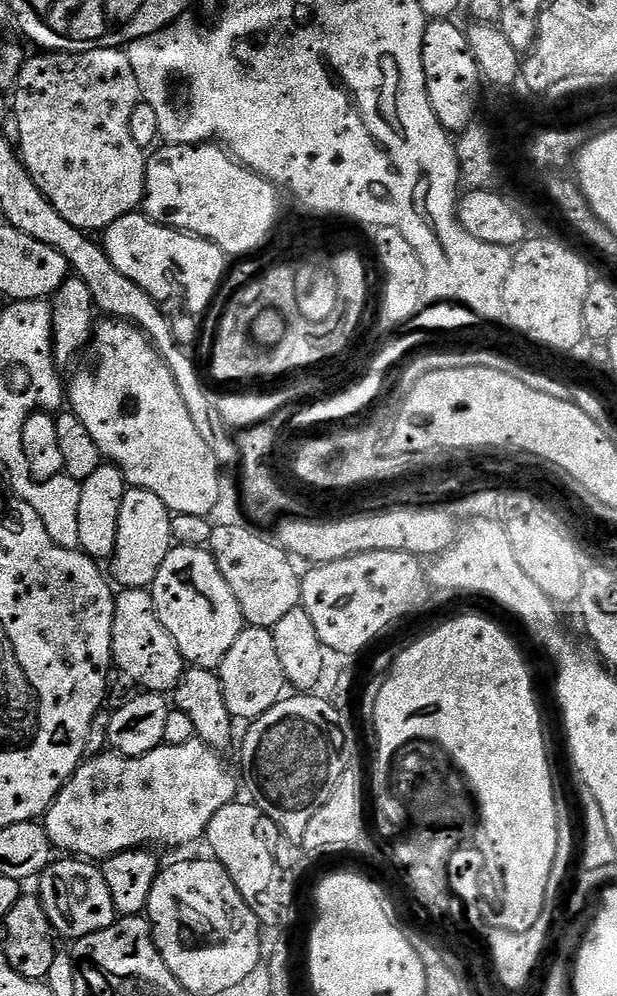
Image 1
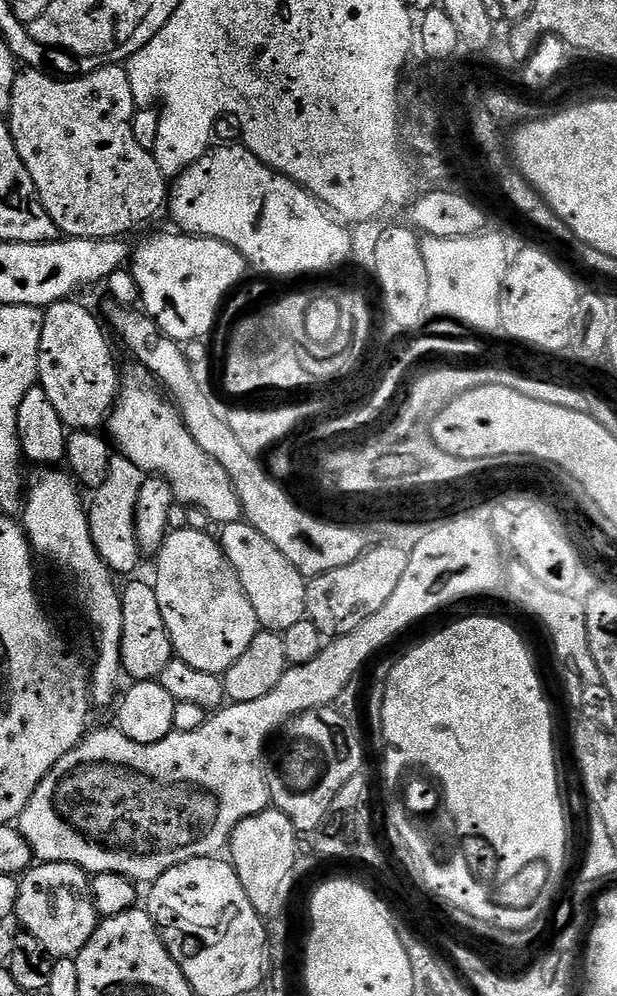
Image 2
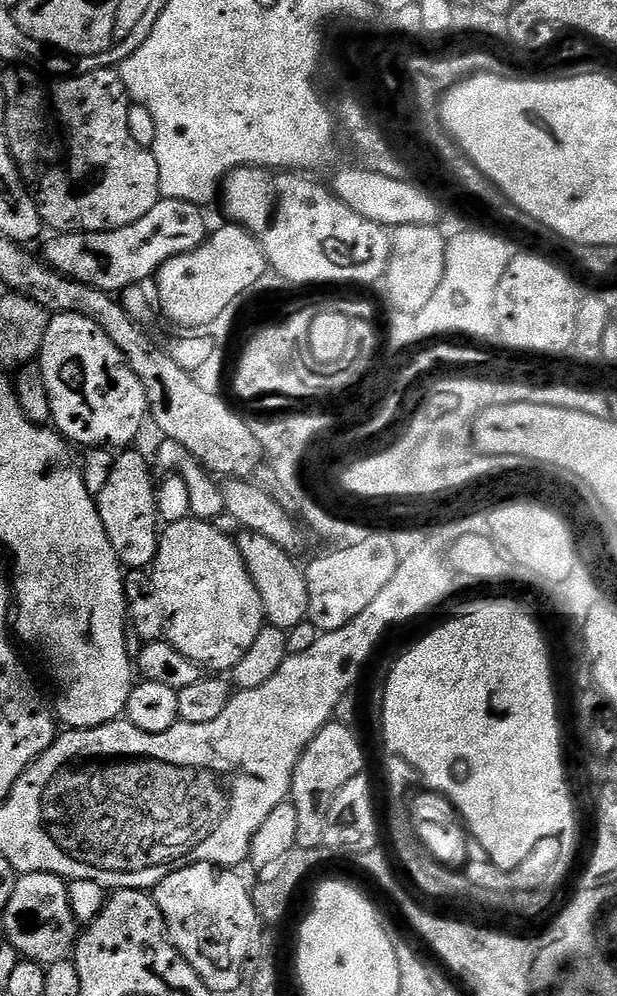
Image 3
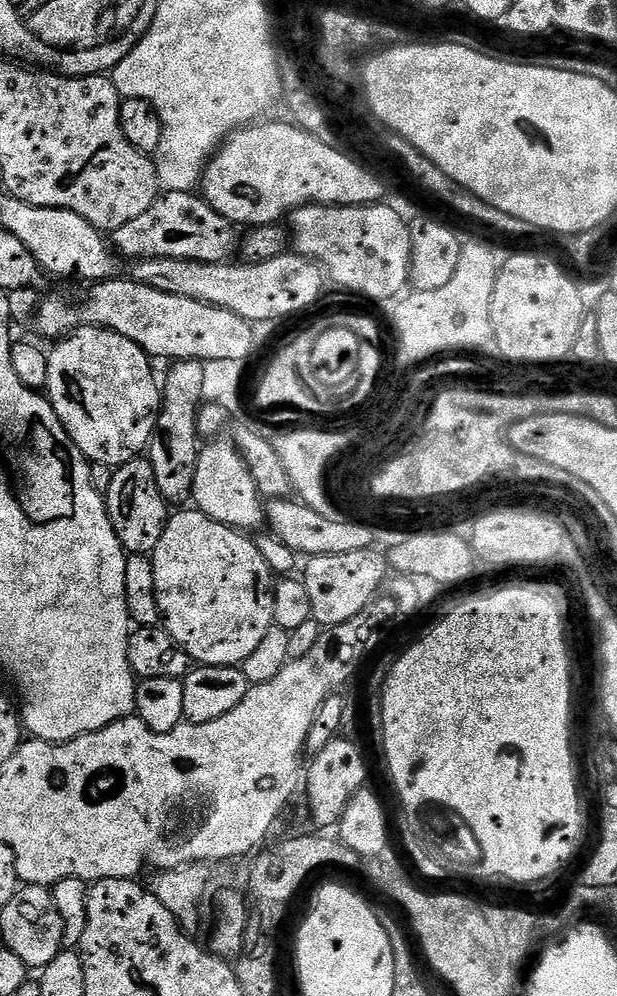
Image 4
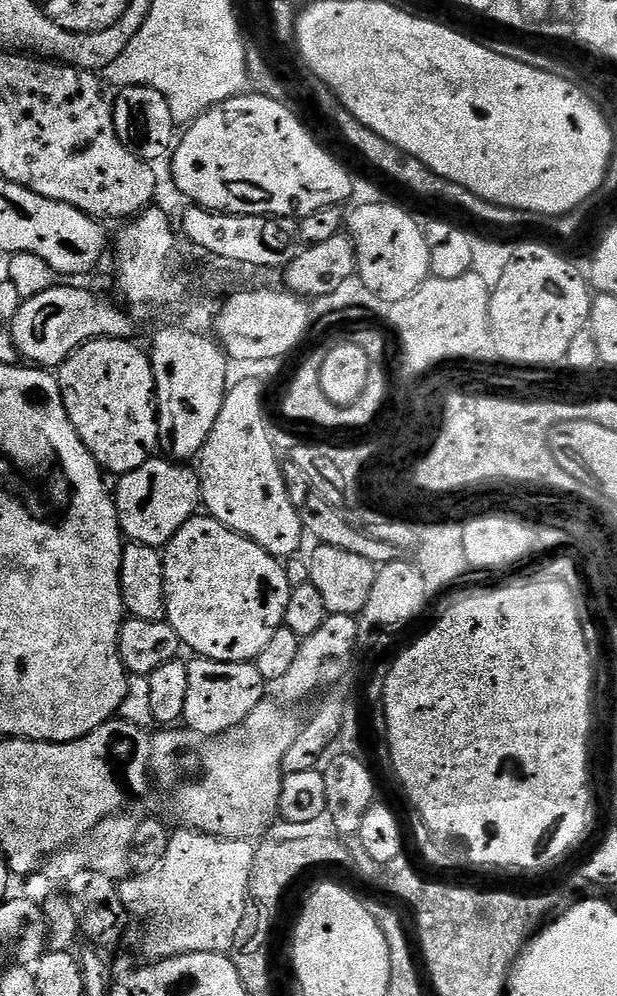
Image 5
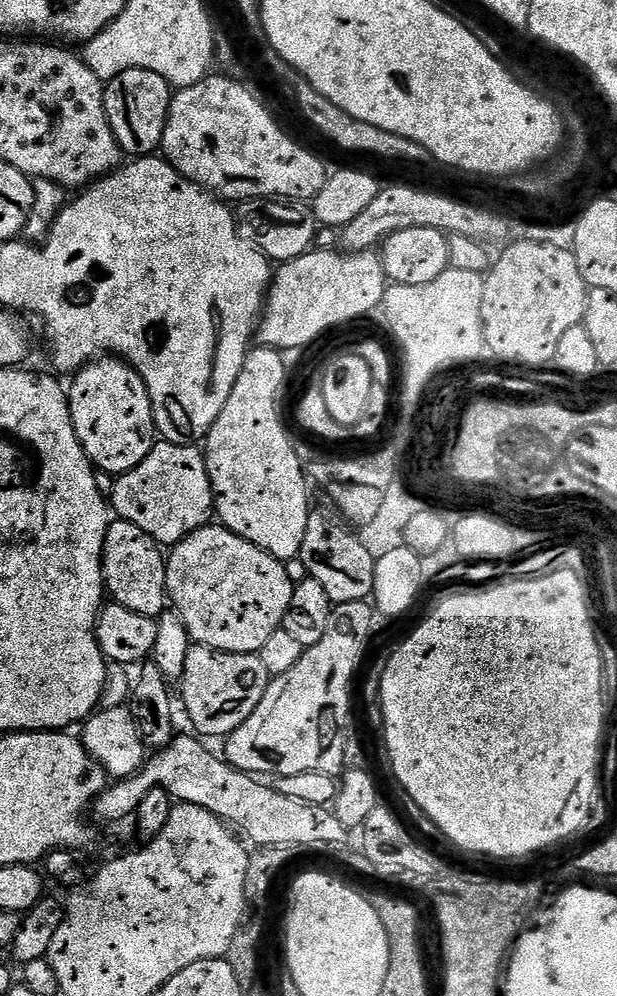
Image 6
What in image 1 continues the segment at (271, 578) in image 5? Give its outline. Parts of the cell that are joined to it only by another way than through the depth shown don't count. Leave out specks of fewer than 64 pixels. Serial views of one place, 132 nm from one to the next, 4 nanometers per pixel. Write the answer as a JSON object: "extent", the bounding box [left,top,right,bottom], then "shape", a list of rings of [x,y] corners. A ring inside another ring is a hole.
{"extent":[150,544,246,669],"shape":[[[181,544],[171,548],[151,582],[150,591],[154,598],[154,610],[158,610],[158,622],[162,622],[162,626],[166,626],[166,634],[174,638],[185,665],[219,669],[230,646],[238,642],[238,634],[244,631],[246,621],[238,606],[238,598],[234,598],[234,590],[230,590],[226,578],[222,578],[222,570],[218,570],[218,562],[207,547],[191,548]]]}

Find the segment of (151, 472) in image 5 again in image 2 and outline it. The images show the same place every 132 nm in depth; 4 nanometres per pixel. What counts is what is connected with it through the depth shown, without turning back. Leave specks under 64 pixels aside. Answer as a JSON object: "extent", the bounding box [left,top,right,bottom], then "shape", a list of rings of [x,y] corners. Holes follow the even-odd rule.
{"extent":[88,454,146,578],"shape":[[[116,454],[110,462],[110,474],[106,474],[106,482],[102,482],[100,488],[95,489],[93,500],[90,500],[88,508],[88,521],[90,522],[90,536],[102,562],[117,577],[128,578],[140,564],[140,543],[142,537],[136,531],[136,507],[140,491],[144,485],[146,473],[130,458]]]}

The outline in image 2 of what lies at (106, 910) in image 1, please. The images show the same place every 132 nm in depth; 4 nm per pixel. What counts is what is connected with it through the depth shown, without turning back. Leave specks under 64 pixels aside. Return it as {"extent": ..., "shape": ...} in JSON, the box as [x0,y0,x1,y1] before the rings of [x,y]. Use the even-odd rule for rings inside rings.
{"extent":[15,862,101,960],"shape":[[[43,862],[37,863],[35,866],[28,869],[19,877],[20,889],[18,890],[18,906],[16,907],[15,923],[20,923],[19,926],[23,931],[28,932],[34,938],[38,938],[38,942],[42,942],[42,946],[48,951],[48,955],[57,960],[66,960],[74,958],[86,946],[86,942],[90,942],[90,938],[94,934],[94,930],[100,925],[101,915],[96,911],[94,906],[94,898],[92,897],[92,881],[89,873],[84,872],[76,864],[46,864]]]}

